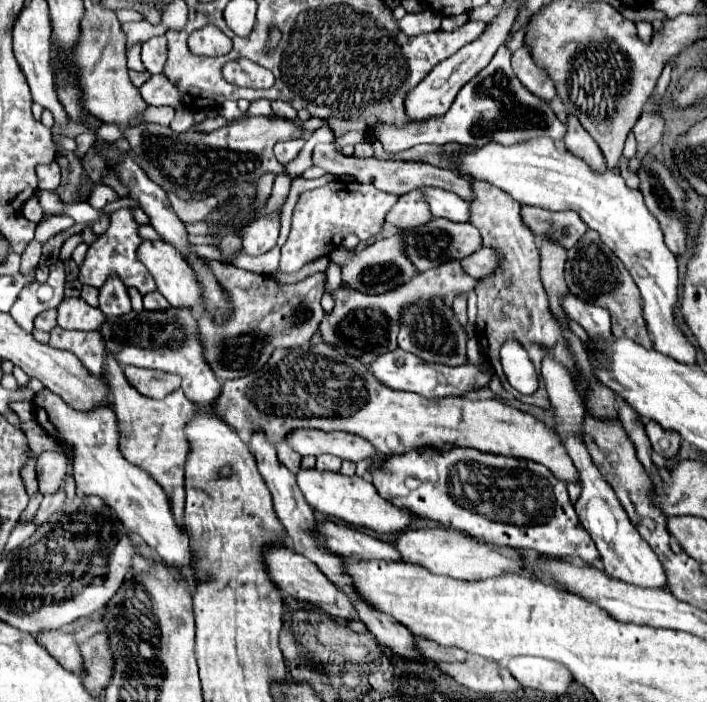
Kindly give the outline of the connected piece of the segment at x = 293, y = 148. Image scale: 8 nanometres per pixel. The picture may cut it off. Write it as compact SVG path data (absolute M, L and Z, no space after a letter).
M298 140L278 142L278 144L274 146L274 156L276 156L276 160L278 160L280 164L288 164L288 162L292 162L292 160L300 154L302 146L304 146L304 142L298 142Z

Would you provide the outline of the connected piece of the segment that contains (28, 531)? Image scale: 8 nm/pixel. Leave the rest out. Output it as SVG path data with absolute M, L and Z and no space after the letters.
M30 518L30 520L24 520L24 522L18 522L16 528L12 530L8 542L6 542L6 550L12 550L14 546L20 546L24 540L28 540L36 530L36 518Z

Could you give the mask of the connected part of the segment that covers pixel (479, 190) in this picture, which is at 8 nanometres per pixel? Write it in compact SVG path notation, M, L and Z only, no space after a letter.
M474 182L474 202L470 204L470 214L472 214L470 222L480 230L482 246L494 248L500 258L494 274L482 278L476 286L476 296L478 296L476 330L478 330L478 342L482 346L482 352L488 358L488 362L494 366L496 376L500 378L504 390L508 390L516 400L520 400L524 404L532 404L532 406L546 410L552 406L548 400L548 392L546 392L542 374L538 374L540 388L532 396L524 396L508 384L508 380L502 372L502 366L500 366L500 356L498 356L500 346L508 338L514 338L524 346L524 350L530 354L530 360L532 360L536 372L540 372L540 366L542 366L542 360L546 354L550 354L554 360L558 360L562 366L566 366L576 382L576 388L578 388L582 400L586 400L588 382L578 372L576 360L570 354L570 342L564 338L558 320L554 318L554 314L548 308L548 296L546 296L546 290L540 280L540 252L536 248L534 234L530 234L530 230L526 230L526 226L522 226L522 218L518 218L518 206L520 204L514 202L514 198L510 198L510 194L502 194L502 190L494 190L494 186L486 186L486 182Z

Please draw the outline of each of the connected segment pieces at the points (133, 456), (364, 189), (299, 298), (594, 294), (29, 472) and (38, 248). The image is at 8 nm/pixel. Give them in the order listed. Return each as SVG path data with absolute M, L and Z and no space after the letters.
M106 358L108 362L108 384L112 392L114 412L120 424L120 446L132 464L146 470L158 484L166 490L174 516L182 520L184 514L184 464L186 456L190 452L190 442L184 434L184 426L196 416L196 408L190 400L186 400L182 390L176 390L174 394L166 396L164 400L152 400L142 394L138 394L122 374L122 368L114 362L114 358Z
M334 180L322 188L300 194L292 214L292 230L282 246L280 270L298 272L304 264L336 250L348 234L356 234L360 240L378 236L384 226L384 218L396 200L398 198L394 198L394 194L382 194L382 190L370 184L344 180Z
M202 252L200 258L208 260L214 278L228 292L234 306L230 320L222 326L214 324L208 312L200 312L196 316L198 336L204 348L202 356L218 380L232 380L252 374L266 364L276 348L302 346L318 330L318 324L324 318L324 310L320 306L324 272L314 274L298 284L278 284L270 276L254 274L236 266L222 266L222 262L208 258Z
M588 230L570 250L568 250L568 264L566 264L566 284L568 290L582 298L584 302L598 304L608 308L612 316L612 334L616 338L632 338L640 346L652 348L652 342L646 332L646 322L642 316L642 298L638 288L634 286L634 280L630 278L628 270L622 266L620 258L616 254L606 252L606 244L598 238L594 230Z
M28 452L28 454L30 454L30 460L28 460L26 468L22 470L22 478L24 478L24 484L26 484L28 495L31 498L34 496L34 492L38 490L38 482L36 482L36 470L34 470L34 466L36 466L36 458L34 458L32 452Z
M38 240L30 242L26 246L26 250L22 252L22 264L20 264L20 272L26 274L26 270L32 270L34 266L38 266L38 260L42 256L42 244Z

